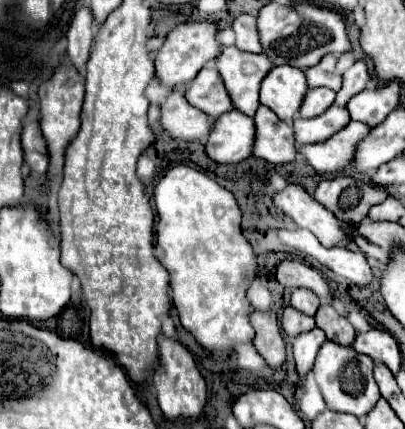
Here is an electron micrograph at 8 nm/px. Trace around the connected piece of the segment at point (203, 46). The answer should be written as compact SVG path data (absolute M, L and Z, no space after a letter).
M193 21L193 23L181 23L177 25L165 39L163 47L157 51L157 57L155 57L155 69L157 69L157 79L163 83L163 85L169 85L169 87L179 87L179 85L185 85L189 83L191 79L195 79L195 75L199 73L199 69L213 61L219 51L223 49L221 43L217 41L217 33L219 33L219 27L211 21Z

